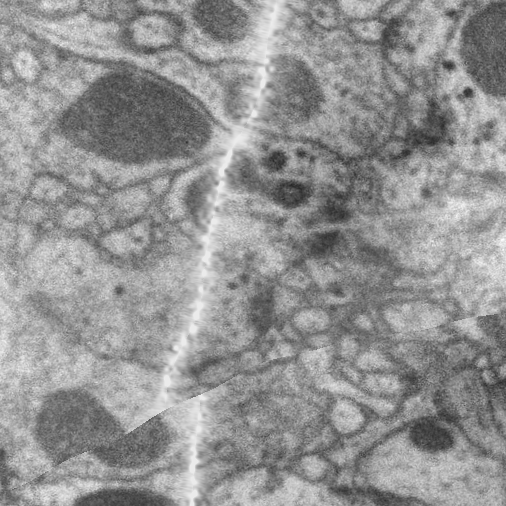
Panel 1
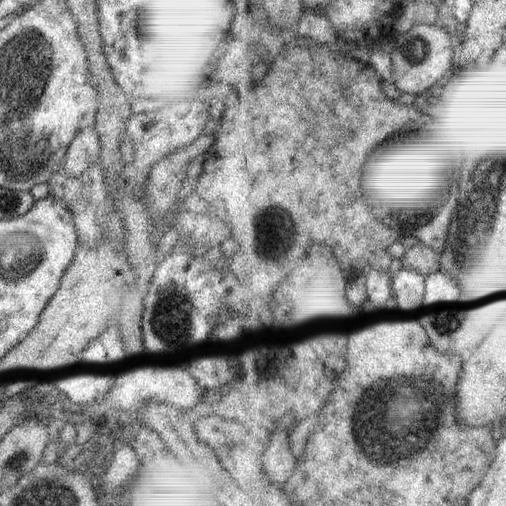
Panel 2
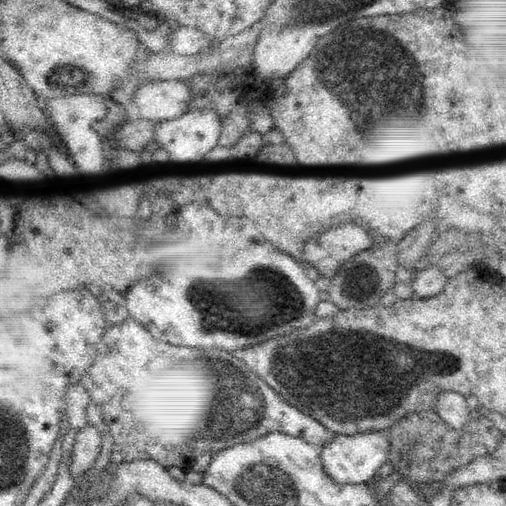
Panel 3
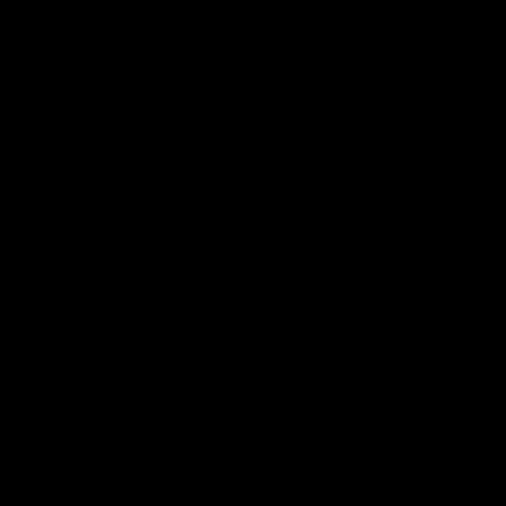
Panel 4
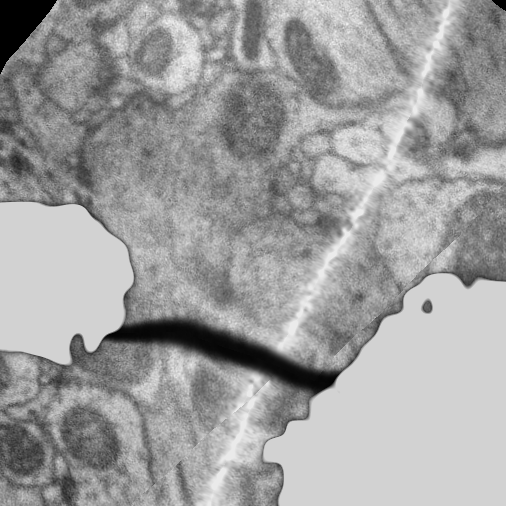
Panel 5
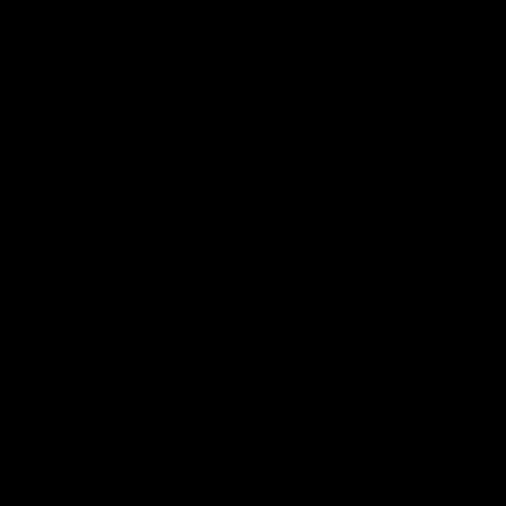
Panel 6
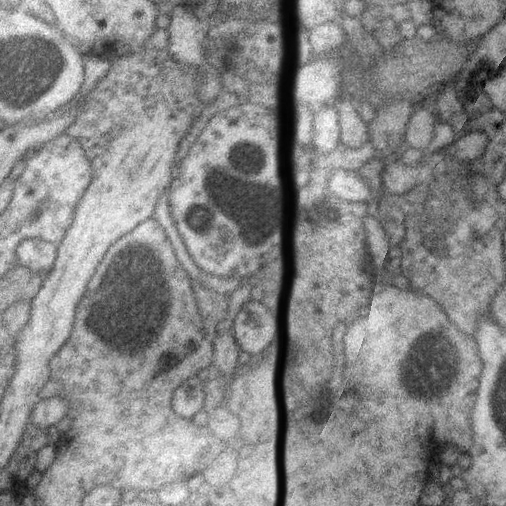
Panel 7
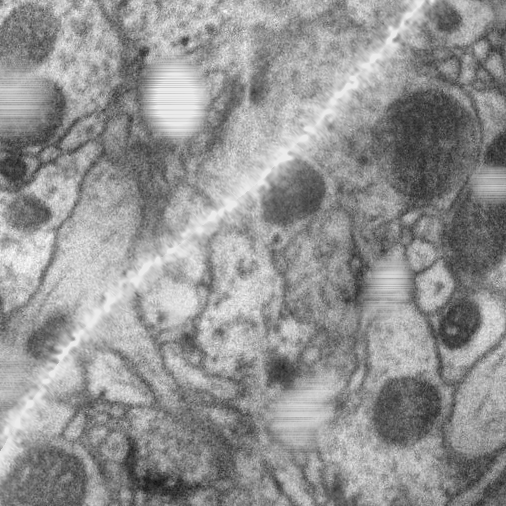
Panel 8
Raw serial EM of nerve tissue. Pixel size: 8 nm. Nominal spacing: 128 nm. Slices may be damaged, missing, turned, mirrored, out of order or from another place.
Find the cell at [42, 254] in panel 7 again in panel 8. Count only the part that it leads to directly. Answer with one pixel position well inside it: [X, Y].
[111, 379]

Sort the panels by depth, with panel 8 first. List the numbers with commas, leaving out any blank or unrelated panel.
8, 2, 5, 3, 1, 7

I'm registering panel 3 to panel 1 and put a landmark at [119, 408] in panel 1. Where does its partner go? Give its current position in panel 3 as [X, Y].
[336, 116]

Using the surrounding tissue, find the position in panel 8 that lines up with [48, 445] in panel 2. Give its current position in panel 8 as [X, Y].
[53, 431]

